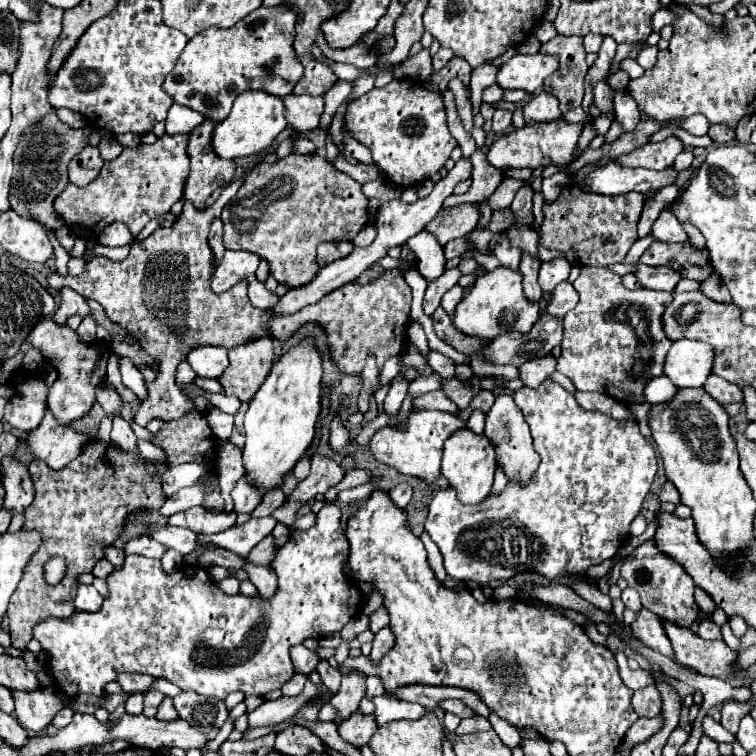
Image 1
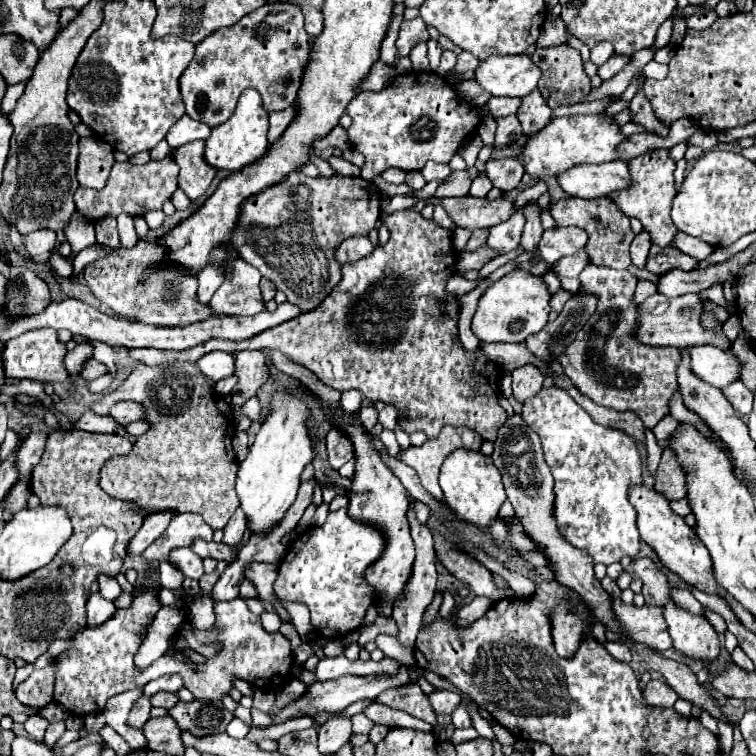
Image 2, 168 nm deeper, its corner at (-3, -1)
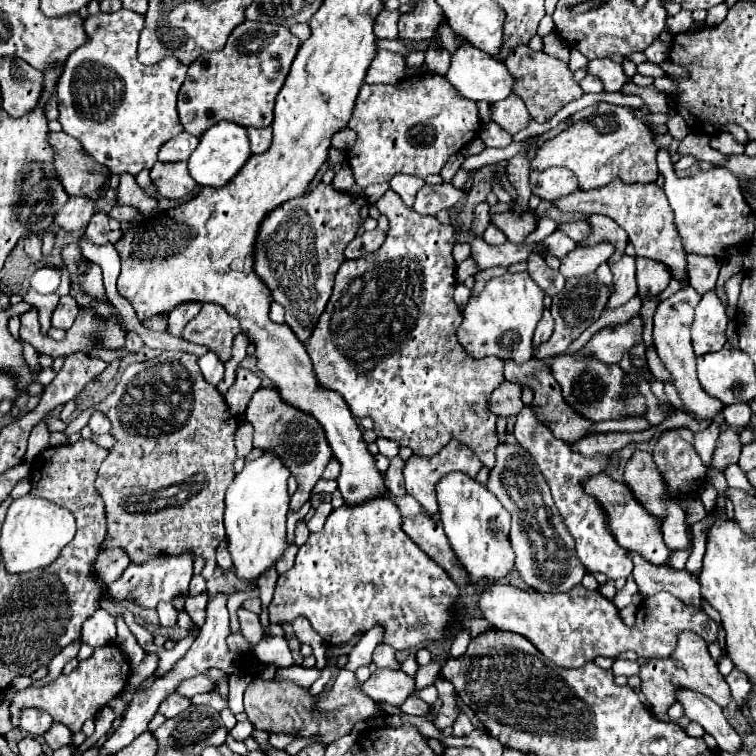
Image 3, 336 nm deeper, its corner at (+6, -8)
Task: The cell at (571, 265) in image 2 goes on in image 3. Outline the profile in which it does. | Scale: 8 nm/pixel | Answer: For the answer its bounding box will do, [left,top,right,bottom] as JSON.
[559,241,615,279]

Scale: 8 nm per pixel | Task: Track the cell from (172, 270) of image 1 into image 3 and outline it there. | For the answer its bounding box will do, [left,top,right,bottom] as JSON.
[89,411,111,435]

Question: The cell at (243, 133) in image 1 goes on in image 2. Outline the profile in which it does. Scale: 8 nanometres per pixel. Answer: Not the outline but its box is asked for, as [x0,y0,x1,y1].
[204,90,268,170]

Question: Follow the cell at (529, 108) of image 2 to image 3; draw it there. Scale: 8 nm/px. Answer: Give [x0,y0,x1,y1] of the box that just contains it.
[491,95,531,135]

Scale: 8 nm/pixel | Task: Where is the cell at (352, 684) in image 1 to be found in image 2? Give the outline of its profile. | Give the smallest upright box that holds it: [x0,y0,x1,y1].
[318,712,352,754]

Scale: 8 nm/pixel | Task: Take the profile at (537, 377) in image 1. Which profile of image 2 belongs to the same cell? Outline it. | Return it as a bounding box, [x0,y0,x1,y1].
[512,364,544,402]

